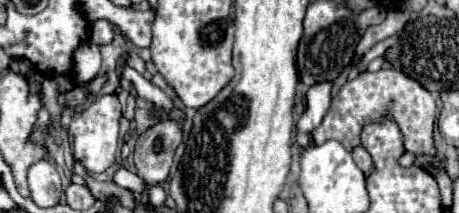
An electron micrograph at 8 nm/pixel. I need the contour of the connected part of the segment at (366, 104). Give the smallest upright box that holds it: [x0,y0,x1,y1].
[312,69,436,157]

